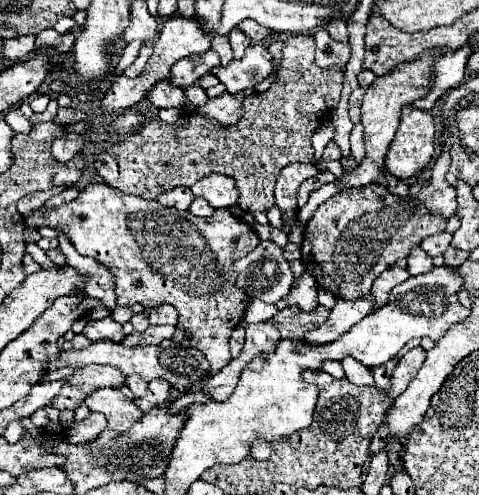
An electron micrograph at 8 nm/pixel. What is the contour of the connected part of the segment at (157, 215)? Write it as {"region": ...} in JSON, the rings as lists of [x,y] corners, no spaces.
{"region":[[[91,184],[79,198],[57,210],[33,212],[25,224],[65,228],[79,254],[91,256],[111,270],[119,306],[159,306],[165,302],[175,306],[181,334],[175,334],[173,340],[199,348],[211,362],[209,374],[229,364],[229,338],[249,304],[245,292],[235,288],[231,264],[259,244],[259,236],[243,218],[231,216],[225,208],[215,210],[211,218],[197,218],[165,208],[157,200],[131,196],[107,184]]]}

